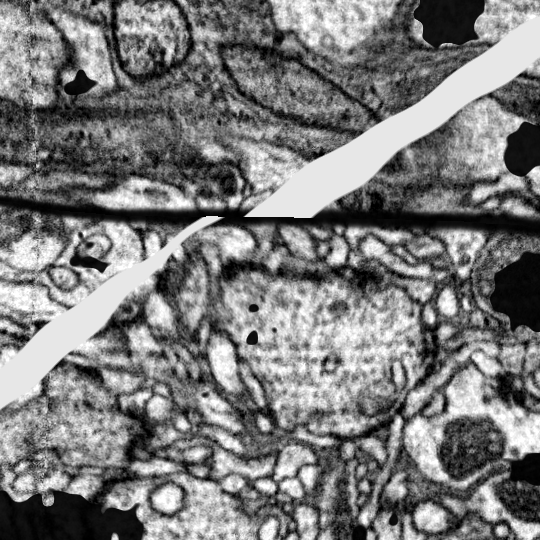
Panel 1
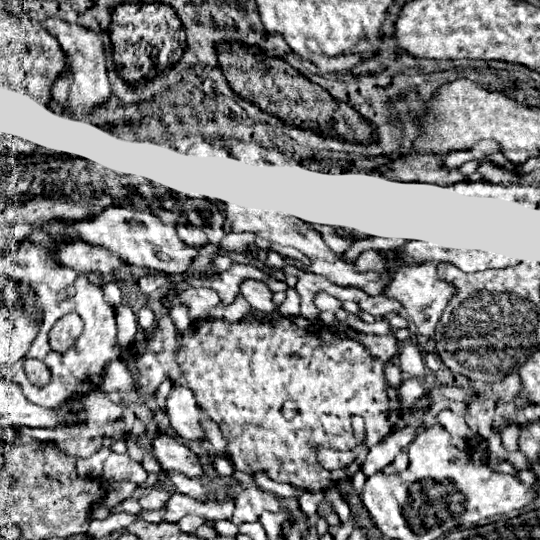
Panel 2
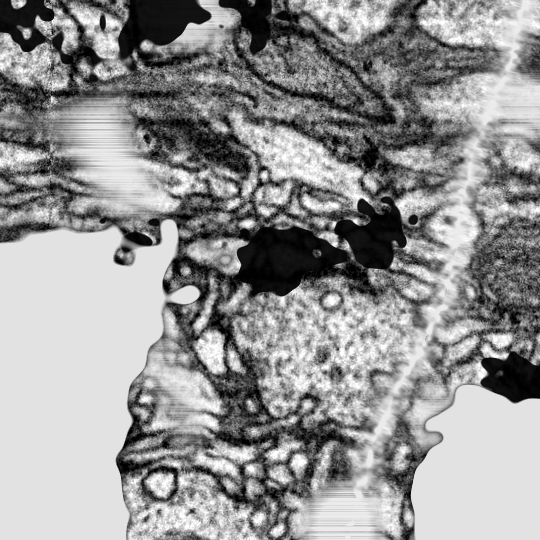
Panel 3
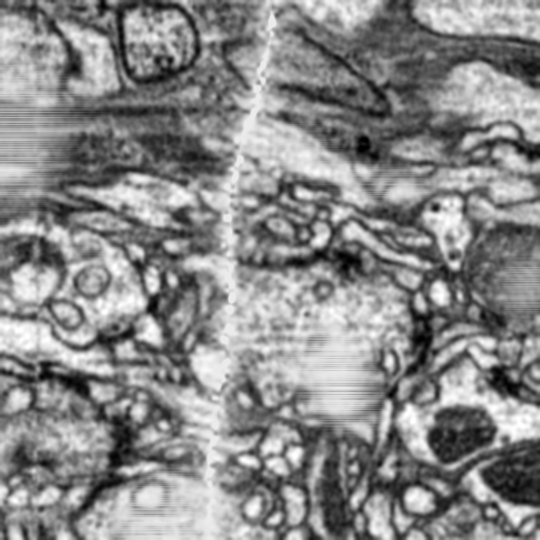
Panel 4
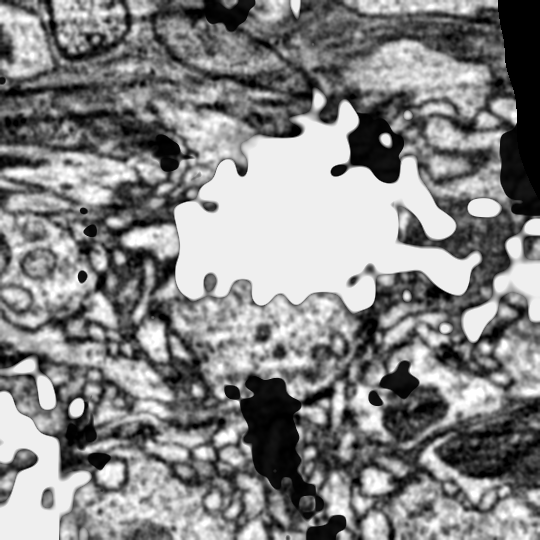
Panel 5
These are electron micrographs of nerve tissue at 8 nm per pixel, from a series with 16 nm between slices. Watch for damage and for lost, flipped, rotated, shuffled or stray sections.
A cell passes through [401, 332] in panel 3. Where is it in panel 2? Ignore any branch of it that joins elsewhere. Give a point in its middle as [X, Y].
[241, 373]

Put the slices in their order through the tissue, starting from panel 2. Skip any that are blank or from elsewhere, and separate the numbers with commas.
2, 1, 4, 5, 3

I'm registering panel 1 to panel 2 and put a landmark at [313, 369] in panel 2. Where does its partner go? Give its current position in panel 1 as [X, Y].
[357, 319]

